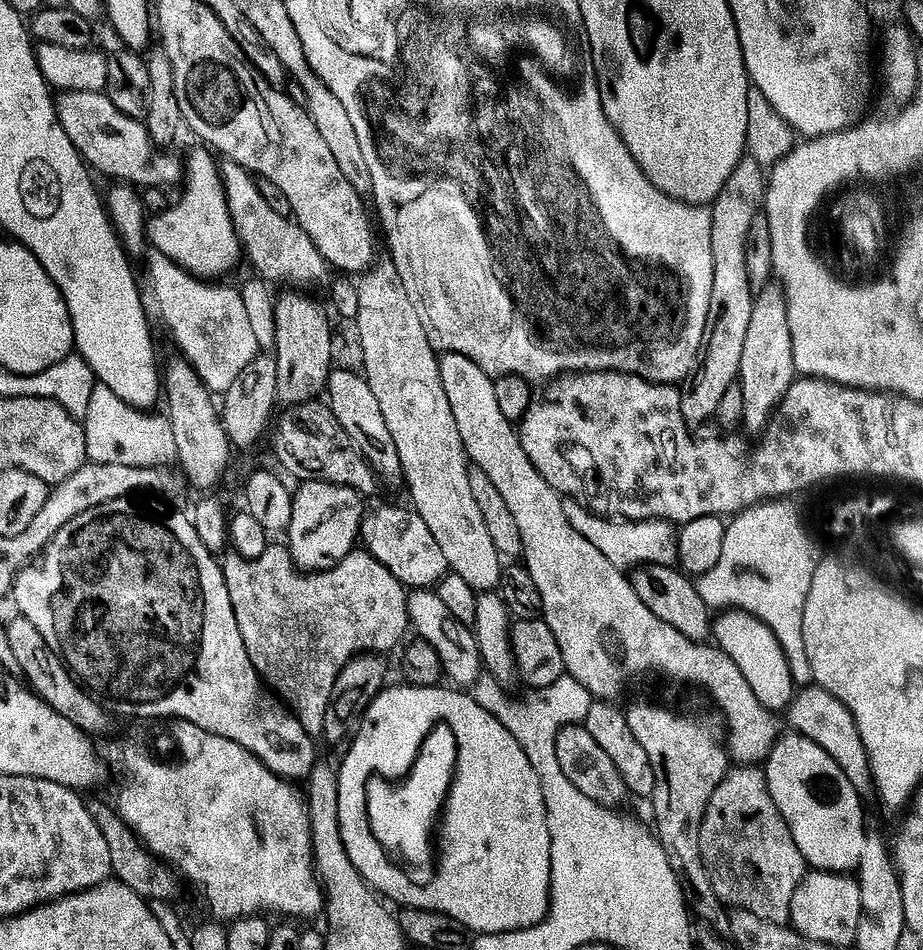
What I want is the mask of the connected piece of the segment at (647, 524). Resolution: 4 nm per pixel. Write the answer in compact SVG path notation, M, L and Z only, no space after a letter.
M562 499L562 510L566 510L566 518L582 538L594 542L610 562L614 562L621 570L631 569L641 564L672 564L677 559L677 529L667 520L625 520L609 518L589 510L579 499Z

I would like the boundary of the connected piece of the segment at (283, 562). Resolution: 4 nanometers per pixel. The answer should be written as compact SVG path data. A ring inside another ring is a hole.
M272 542L253 560L247 560L235 550L225 551L222 567L230 606L234 606L234 618L238 622L238 634L242 634L242 642L246 646L246 654L250 654L254 670L296 715L306 734L313 738L319 737L323 730L327 700L340 668L359 649L386 653L388 647L396 643L399 645L405 639L404 631L409 631L405 585L369 552L350 551L333 568L301 570L293 565L292 556L283 543Z

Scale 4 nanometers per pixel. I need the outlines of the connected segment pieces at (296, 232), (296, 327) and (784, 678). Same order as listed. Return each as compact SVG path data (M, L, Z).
M221 159L218 167L220 169L220 181L226 194L226 206L230 210L230 218L234 222L236 236L240 240L240 246L246 260L252 263L252 272L257 277L267 282L274 280L293 280L293 285L304 286L300 284L316 284L323 278L327 272L330 272L329 265L326 263L322 253L316 249L314 242L303 232L295 219L283 216L266 197L260 193L261 185L257 177L249 172L240 164L235 164L232 160Z
M303 291L284 292L275 297L273 330L274 355L277 362L277 390L280 394L292 392L292 400L303 402L317 399L325 391L332 362L332 328L328 325L329 313L320 309L316 300L303 296Z
M731 607L717 616L720 617L717 620L715 617L710 624L711 635L716 635L714 643L727 654L730 662L734 662L734 666L738 666L738 670L742 670L742 678L746 678L750 690L754 690L754 698L758 698L758 702L762 702L767 708L787 709L794 695L792 671L786 654L770 626L766 626L766 622L762 622L752 612L746 612L743 608Z

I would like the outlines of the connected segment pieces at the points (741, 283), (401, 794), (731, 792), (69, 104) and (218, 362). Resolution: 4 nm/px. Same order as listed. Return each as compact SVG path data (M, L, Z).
M745 155L730 170L730 178L718 190L710 205L710 258L712 259L712 285L707 335L699 352L699 363L690 376L690 382L680 388L680 409L689 426L697 426L704 419L715 417L722 394L735 383L745 345L746 328L754 293L746 276L745 245L750 222L761 211L766 187L765 169L754 157Z
M438 723L426 734L415 762L402 778L395 782L388 778L368 781L368 821L372 833L385 850L412 864L420 864L428 855L433 855L434 825L441 815L444 799L448 796L448 785L452 783L455 772L456 739L447 724Z
M729 767L722 782L714 786L714 794L710 794L710 802L706 802L700 827L700 853L710 882L714 886L714 894L718 894L724 905L733 909L744 908L750 914L758 914L758 918L766 918L775 924L787 921L790 898L794 898L794 890L805 874L806 865L787 822L782 818L782 814L778 814L770 798L763 767Z
M61 91L54 103L62 130L66 130L70 142L74 142L89 169L113 176L113 181L129 186L147 189L163 185L164 168L172 164L168 152L156 147L140 120L122 114L122 110L110 102L107 92Z
M160 253L152 256L146 268L147 295L149 292L159 316L180 344L181 355L191 362L210 392L222 394L260 352L239 289L194 277Z

